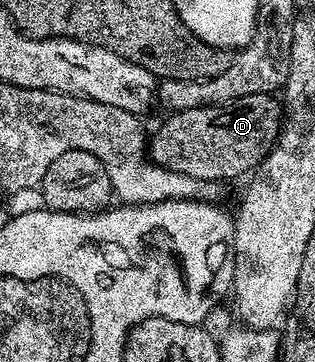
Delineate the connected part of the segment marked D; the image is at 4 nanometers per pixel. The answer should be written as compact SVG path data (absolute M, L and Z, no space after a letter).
M256 94L243 96L234 102L225 102L221 106L200 106L170 113L169 119L154 134L152 131L151 141L147 146L148 157L163 168L198 178L204 182L221 184L224 183L224 178L237 178L245 173L248 175L256 170L257 165L277 143L283 121L283 106L278 99L277 102L275 99L273 94Z

